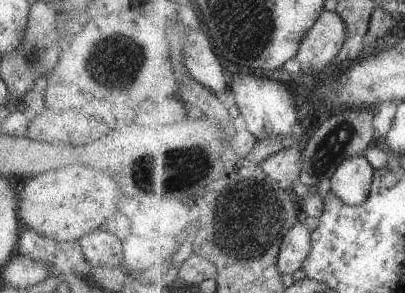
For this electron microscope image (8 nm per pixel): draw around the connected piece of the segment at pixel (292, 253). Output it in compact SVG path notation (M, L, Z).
M302 215L298 223L292 225L292 230L281 243L278 268L282 276L303 270L303 264L311 255L312 231L308 231L304 217Z

